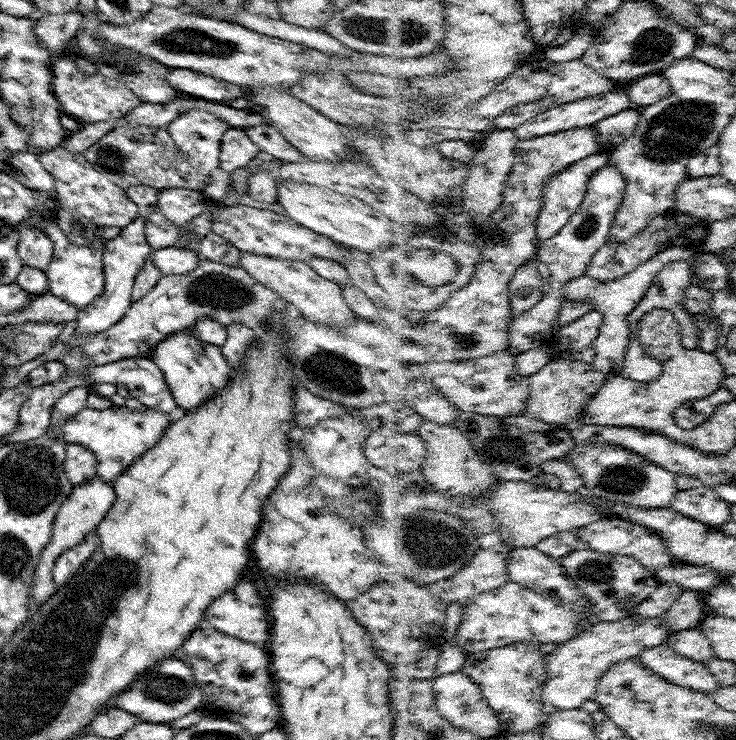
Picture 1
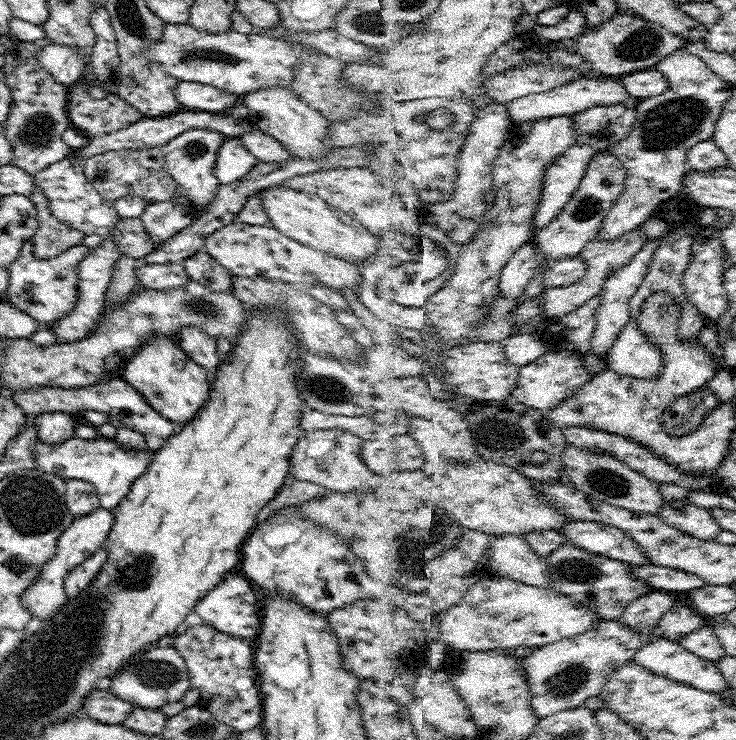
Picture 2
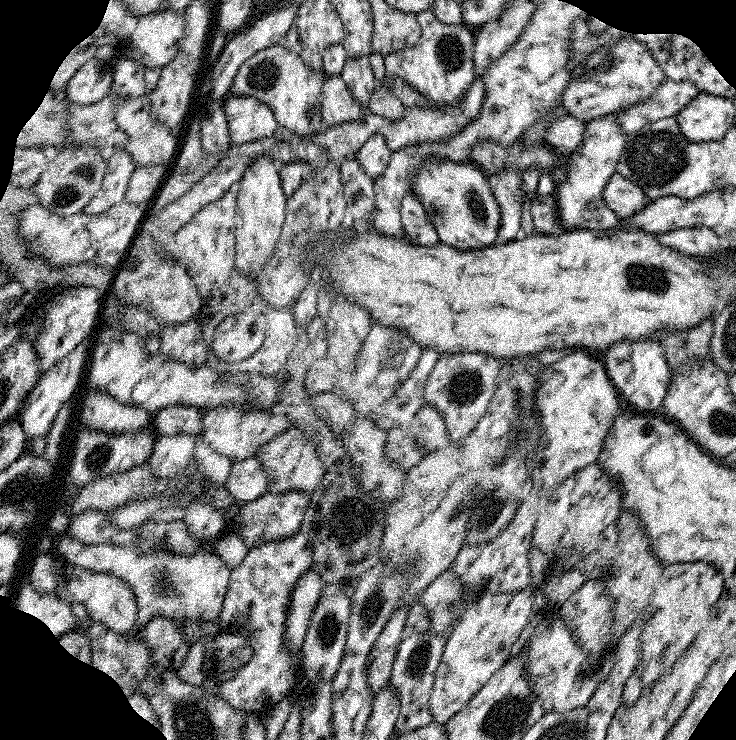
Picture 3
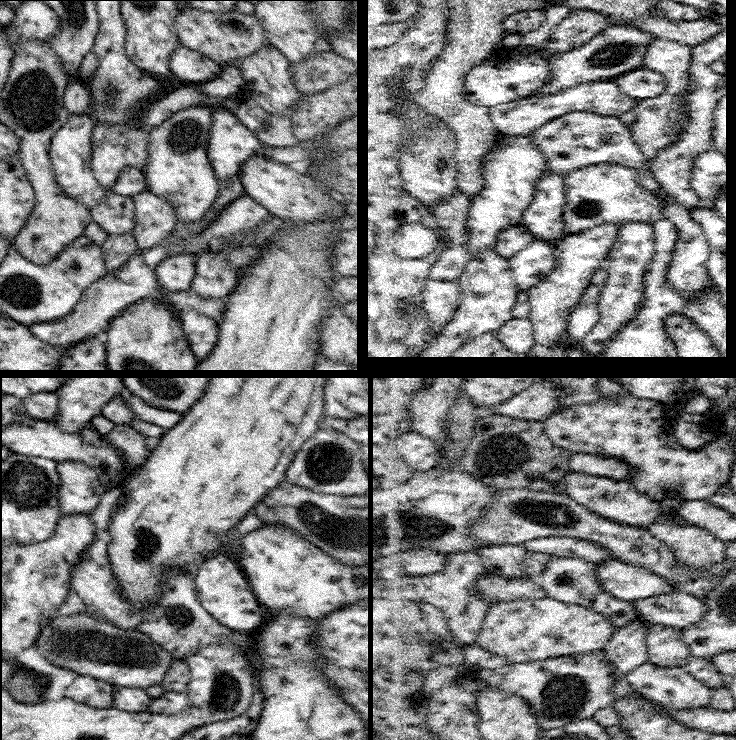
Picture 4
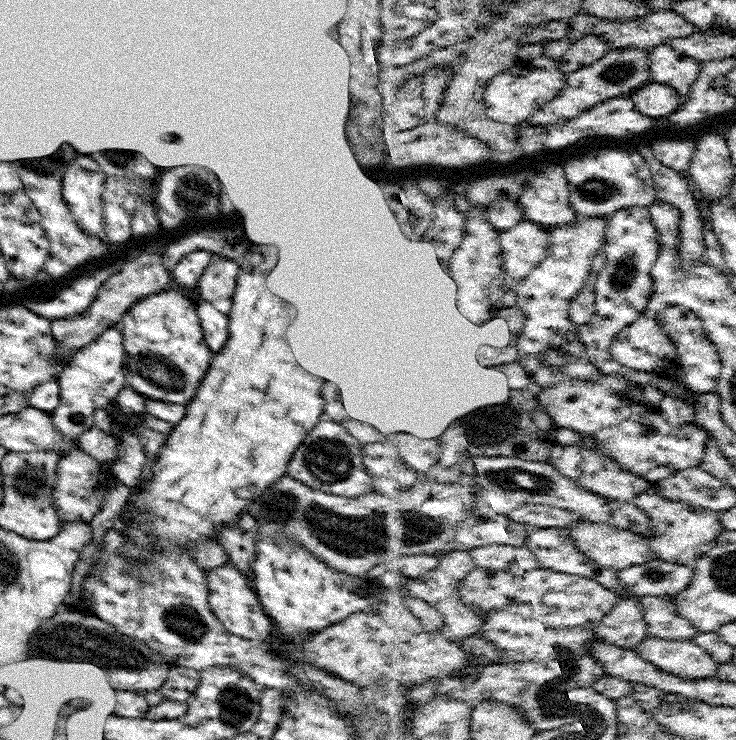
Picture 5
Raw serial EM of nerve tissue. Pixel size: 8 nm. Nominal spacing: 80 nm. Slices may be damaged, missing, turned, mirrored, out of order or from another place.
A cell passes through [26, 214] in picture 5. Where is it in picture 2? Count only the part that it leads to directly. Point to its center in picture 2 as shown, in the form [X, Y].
[16, 222]

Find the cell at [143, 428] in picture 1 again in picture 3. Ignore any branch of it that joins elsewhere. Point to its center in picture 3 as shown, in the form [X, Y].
[580, 206]

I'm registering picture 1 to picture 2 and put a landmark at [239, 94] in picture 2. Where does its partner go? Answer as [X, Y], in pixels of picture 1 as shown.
[232, 84]

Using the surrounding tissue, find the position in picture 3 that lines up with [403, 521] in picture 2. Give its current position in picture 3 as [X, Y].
[468, 484]

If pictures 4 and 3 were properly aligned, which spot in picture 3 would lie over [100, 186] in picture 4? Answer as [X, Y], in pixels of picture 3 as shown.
[348, 38]

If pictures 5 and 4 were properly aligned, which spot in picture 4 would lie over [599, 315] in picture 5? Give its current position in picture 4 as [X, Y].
[600, 323]

